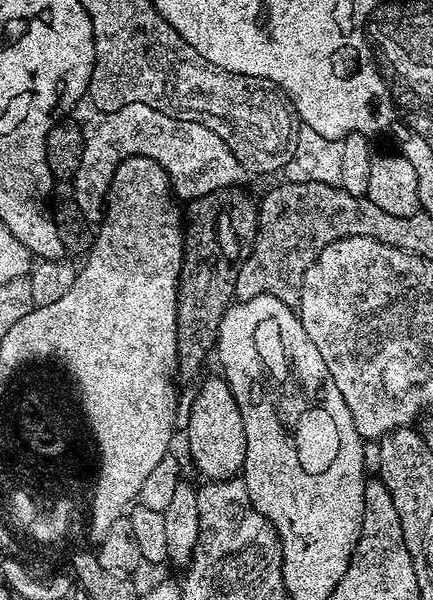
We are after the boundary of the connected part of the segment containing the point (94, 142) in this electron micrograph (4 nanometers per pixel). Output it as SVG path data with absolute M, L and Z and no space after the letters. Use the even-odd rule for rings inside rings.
M141 103L126 105L118 111L95 112L91 116L82 127L83 163L72 178L72 185L80 185L80 189L88 185L92 165L100 163L100 137L122 139L124 151L136 151L136 156L148 157L165 166L171 190L182 201L198 199L243 182L241 179L246 174L245 168L232 153L231 147L214 130L199 122L169 116Z

